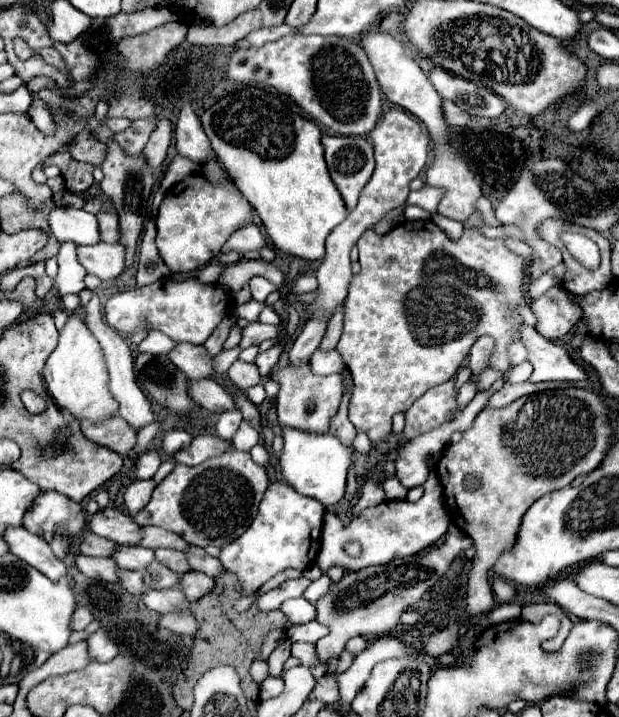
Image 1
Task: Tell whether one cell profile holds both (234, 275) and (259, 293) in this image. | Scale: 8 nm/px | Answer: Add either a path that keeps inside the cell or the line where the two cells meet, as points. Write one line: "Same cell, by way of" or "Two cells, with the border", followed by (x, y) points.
Two cells, with the border (248, 284), (251, 278), (254, 278), (255, 276), (262, 276), (263, 278), (267, 278), (267, 280), (270, 280), (273, 284), (275, 284), (276, 289)

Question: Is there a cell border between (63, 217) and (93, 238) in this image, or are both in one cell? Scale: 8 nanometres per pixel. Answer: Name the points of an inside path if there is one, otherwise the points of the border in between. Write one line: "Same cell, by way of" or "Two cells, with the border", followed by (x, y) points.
Same cell, by way of (78, 228)

